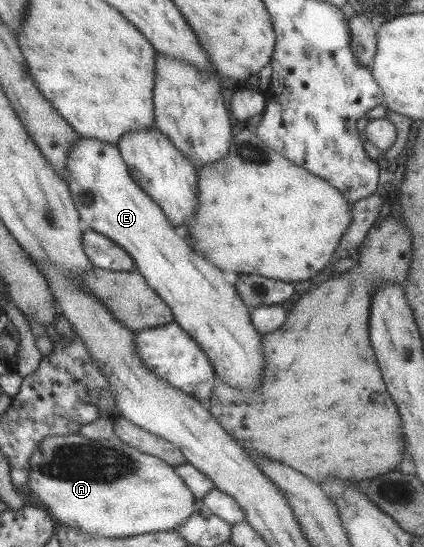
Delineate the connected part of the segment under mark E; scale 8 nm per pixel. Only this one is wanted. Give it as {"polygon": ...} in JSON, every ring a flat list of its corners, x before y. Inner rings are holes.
{"polygon":[[79,136,77,142,74,142,73,146,67,151,65,162,66,167,64,167,63,178,67,183,67,188,69,189,76,211,79,213,79,219,82,222,83,227,96,231,96,233,107,237,110,241,113,241,116,245,119,245,124,251,126,251,126,253,132,258,132,261,136,266,136,271,144,278,146,285,148,285,148,287,150,287,150,289,154,291,154,293,156,293,156,295,158,295,158,297,160,297,160,299,162,299,162,301,171,309,173,321,176,322,177,325,198,344,198,347,201,347,201,350,206,354,210,365,212,365,214,369,215,376,222,381,222,383,234,387,234,389,238,389,238,391,254,391,254,389,258,387,258,383,260,383,260,373,262,373,263,368,261,334,258,333,252,323,250,323,250,309,244,305,241,297,235,291,234,286,222,278,222,271,217,267,214,267,214,265,212,265,206,258,197,254,189,246,184,235,182,235,182,233,179,232,179,229,175,228,169,222,166,215,164,215,162,208,157,203,154,203,154,200,150,199,150,196,146,195,146,192,142,191,142,188,132,180,116,144,104,143,102,140,96,138]]}

